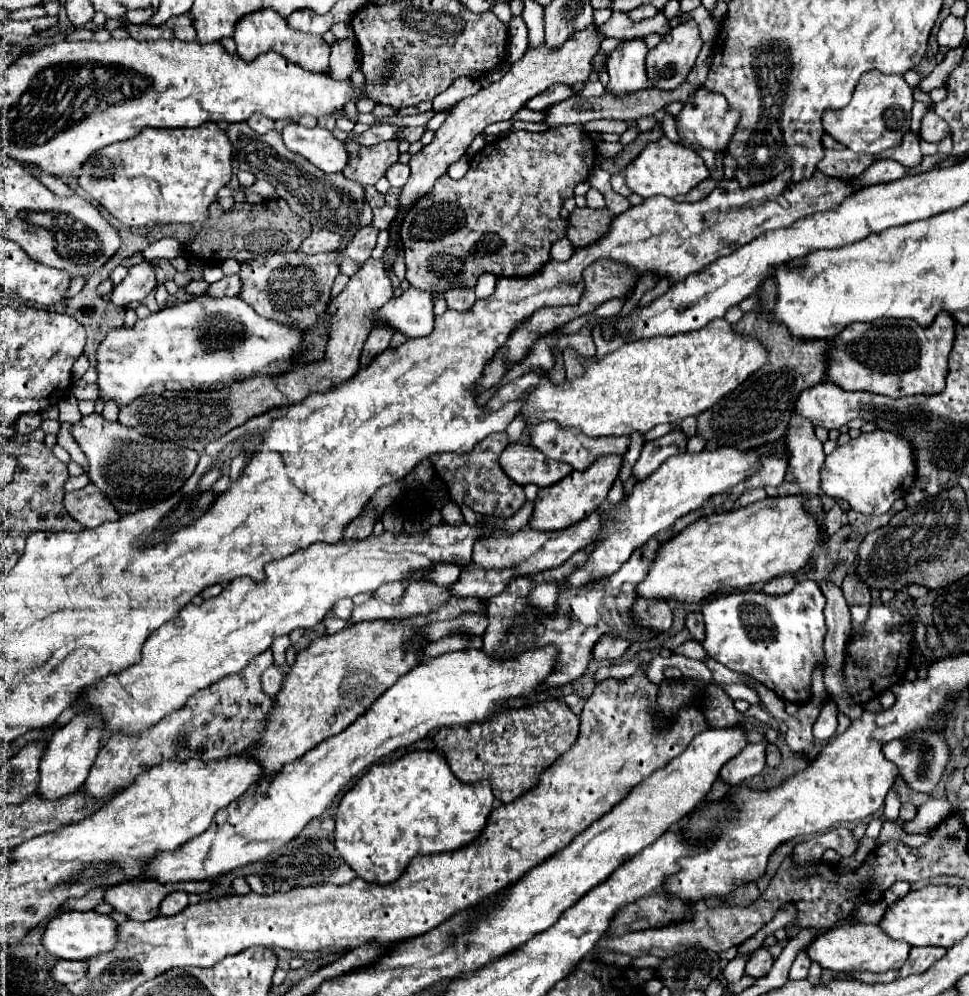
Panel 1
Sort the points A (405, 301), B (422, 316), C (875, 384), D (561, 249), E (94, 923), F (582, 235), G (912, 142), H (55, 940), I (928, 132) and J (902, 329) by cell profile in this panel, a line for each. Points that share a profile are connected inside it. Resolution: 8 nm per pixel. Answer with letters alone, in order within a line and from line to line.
A B
C J
D
E H
F
G
I

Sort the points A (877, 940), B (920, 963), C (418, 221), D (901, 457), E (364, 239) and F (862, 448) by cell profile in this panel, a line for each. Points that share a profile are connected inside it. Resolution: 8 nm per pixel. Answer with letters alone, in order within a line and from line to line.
A
B
C
D F
E

